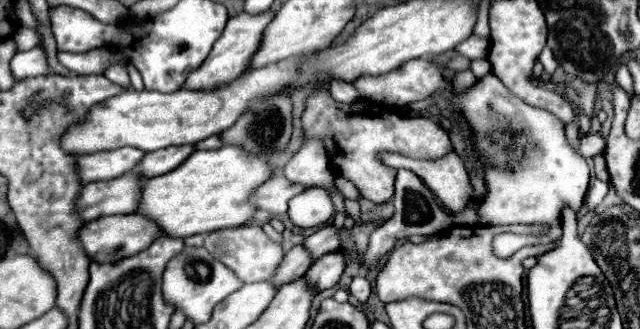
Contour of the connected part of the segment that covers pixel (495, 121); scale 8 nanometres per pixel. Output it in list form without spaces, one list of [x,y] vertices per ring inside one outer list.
[[[488,73],[486,77],[482,77],[468,93],[452,95],[452,101],[456,107],[462,109],[464,117],[470,121],[472,131],[476,135],[476,149],[478,149],[480,161],[486,167],[484,179],[486,179],[488,193],[482,205],[478,207],[482,225],[506,225],[506,223],[546,225],[548,231],[544,235],[528,235],[530,237],[528,245],[558,241],[562,237],[562,225],[560,225],[562,207],[570,205],[574,211],[582,207],[584,195],[588,189],[588,177],[590,177],[586,159],[578,151],[574,151],[566,141],[562,121],[544,109],[526,105],[494,73]]]

